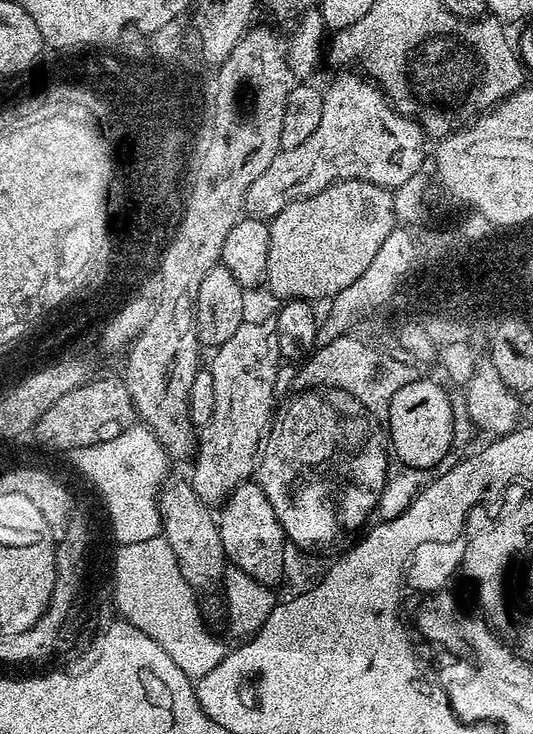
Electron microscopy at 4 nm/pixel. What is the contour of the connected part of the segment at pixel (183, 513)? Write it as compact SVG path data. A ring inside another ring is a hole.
M187 479L176 480L173 484L165 483L158 493L160 505L160 527L174 558L180 567L180 578L193 590L212 588L224 579L226 557L220 526L209 505L192 489Z

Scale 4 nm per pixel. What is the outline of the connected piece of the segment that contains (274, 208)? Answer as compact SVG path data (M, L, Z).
M363 75L360 76L340 76L329 88L325 87L322 118L314 134L310 134L306 142L294 146L294 150L281 150L274 158L274 162L270 162L270 166L266 166L266 170L258 174L258 178L254 178L254 186L250 186L246 197L247 211L253 217L277 216L295 200L309 200L314 194L326 190L332 184L337 184L339 180L361 180L395 190L412 174L423 169L424 143L426 143L424 131L413 120L400 115L375 83L369 82Z

